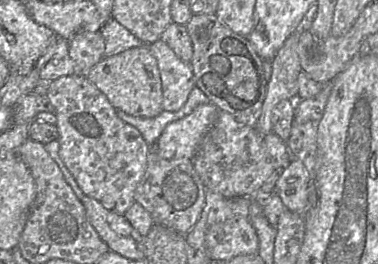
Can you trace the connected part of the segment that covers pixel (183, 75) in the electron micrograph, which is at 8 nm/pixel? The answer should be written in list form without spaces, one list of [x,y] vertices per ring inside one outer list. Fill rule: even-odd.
[[[161,40],[146,45],[157,60],[161,77],[163,109],[178,111],[185,104],[195,86],[191,65],[181,60]]]

